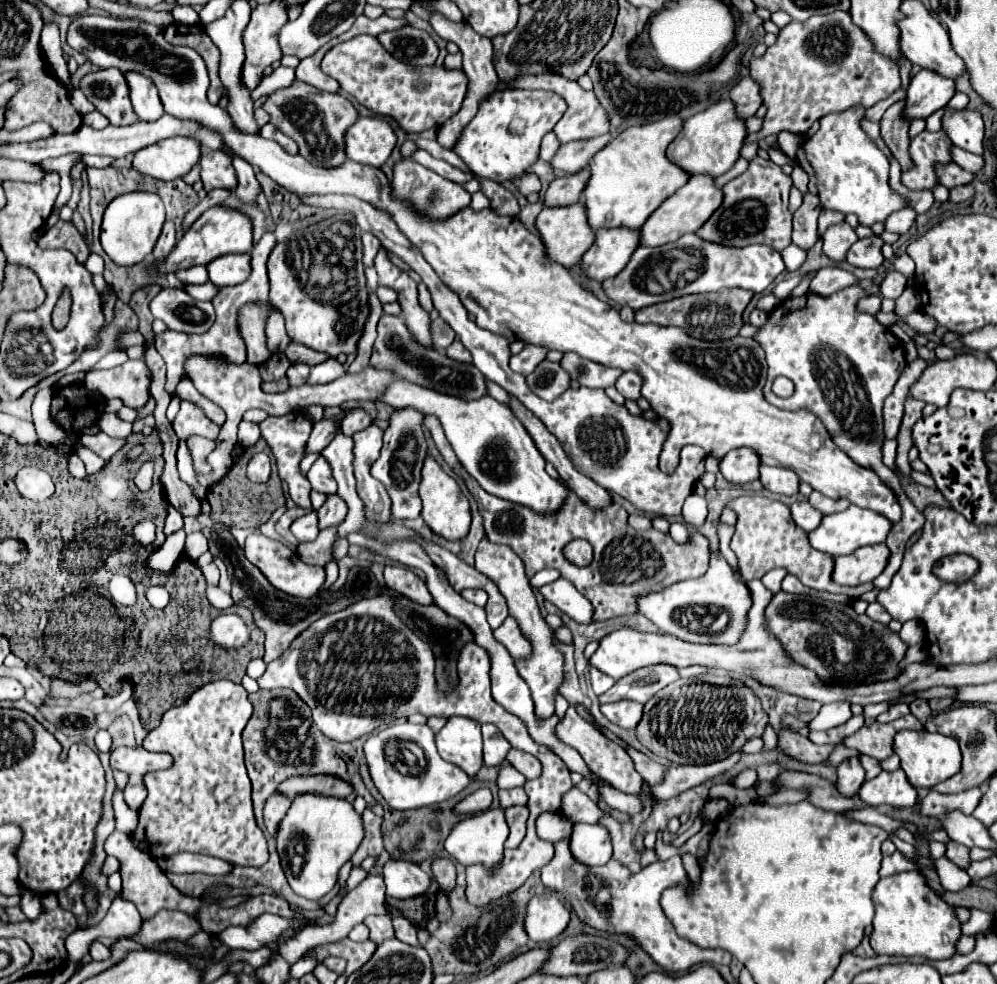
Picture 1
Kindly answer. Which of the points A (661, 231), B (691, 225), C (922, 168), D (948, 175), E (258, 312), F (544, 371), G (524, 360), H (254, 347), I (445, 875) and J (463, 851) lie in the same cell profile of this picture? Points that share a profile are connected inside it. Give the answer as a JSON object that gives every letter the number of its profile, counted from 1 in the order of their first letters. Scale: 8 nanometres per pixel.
{"A":1,"B":1,"C":2,"D":3,"E":4,"F":5,"G":6,"H":4,"I":7,"J":8}

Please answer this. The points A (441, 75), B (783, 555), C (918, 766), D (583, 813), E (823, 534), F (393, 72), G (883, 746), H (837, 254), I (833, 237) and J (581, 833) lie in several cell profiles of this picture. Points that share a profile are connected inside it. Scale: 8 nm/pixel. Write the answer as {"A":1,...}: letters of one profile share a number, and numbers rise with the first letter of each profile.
{"A":1,"B":2,"C":3,"D":4,"E":5,"F":1,"G":6,"H":7,"I":7,"J":8}

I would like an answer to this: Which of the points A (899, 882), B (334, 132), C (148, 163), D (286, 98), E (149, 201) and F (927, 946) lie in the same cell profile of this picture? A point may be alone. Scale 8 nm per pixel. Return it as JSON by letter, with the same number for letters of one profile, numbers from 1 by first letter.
{"A":1,"B":2,"C":3,"D":2,"E":4,"F":1}

